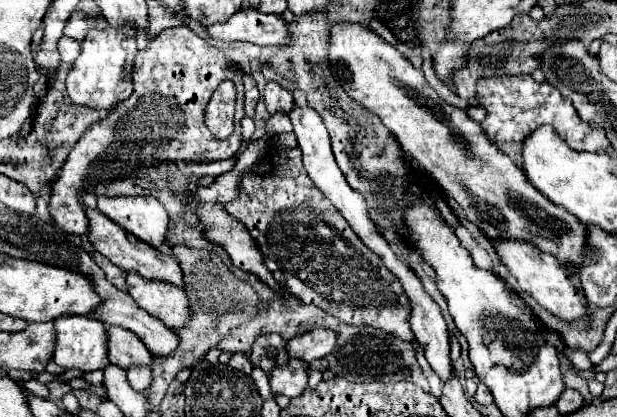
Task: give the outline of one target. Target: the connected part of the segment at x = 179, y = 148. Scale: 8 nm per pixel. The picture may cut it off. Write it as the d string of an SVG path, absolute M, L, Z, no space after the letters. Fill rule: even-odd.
M186 26L162 30L144 50L138 50L132 66L132 96L116 104L106 118L94 122L84 132L62 166L56 184L52 184L48 210L58 228L68 234L88 232L88 216L82 202L88 184L114 182L130 176L142 164L150 168L164 162L216 162L234 158L244 144L240 132L240 120L244 116L244 70L232 70L228 64L232 62L218 48L210 46ZM222 80L232 80L240 92L234 114L236 130L228 140L216 140L204 124L208 100Z

